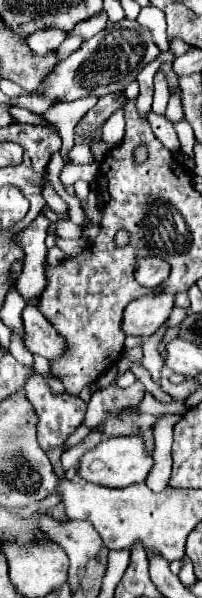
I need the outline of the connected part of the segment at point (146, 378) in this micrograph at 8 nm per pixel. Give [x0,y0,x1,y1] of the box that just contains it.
[130,361,172,403]

